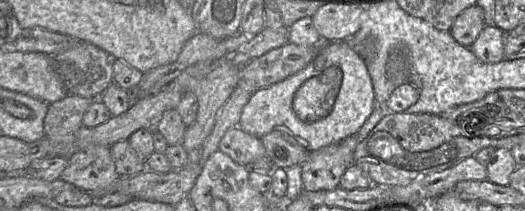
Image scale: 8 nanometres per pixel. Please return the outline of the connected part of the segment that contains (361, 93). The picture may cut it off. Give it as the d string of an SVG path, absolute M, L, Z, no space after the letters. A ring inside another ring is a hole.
M334 41L326 43L301 71L283 81L255 91L242 110L239 127L258 138L270 132L279 132L287 141L313 152L357 134L371 115L374 106L373 84L365 61L347 41Z

